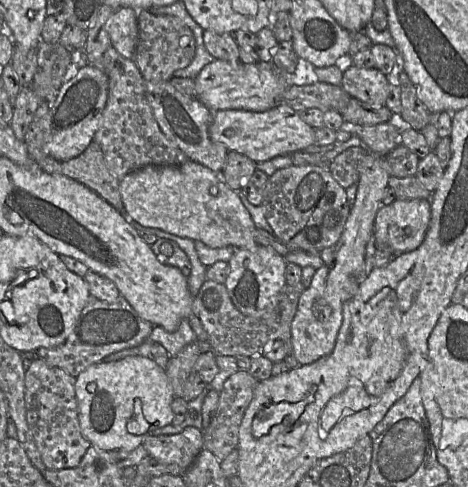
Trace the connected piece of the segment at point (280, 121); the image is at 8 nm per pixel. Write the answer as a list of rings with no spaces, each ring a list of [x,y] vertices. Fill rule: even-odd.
[[[281,102],[263,112],[241,109],[216,111],[209,127],[209,135],[214,142],[221,143],[229,151],[245,155],[256,163],[302,152],[315,143],[314,131],[296,110]]]

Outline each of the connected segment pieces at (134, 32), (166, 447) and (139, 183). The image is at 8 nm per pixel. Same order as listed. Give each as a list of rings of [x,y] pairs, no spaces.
[[[130,7],[116,9],[107,21],[107,31],[118,53],[133,59],[138,42],[138,11]]]
[[[189,426],[178,434],[148,436],[143,442],[143,447],[151,458],[164,464],[178,465],[183,471],[186,471],[204,448],[203,431]]]
[[[192,160],[176,166],[150,165],[132,171],[121,180],[120,193],[127,213],[143,226],[201,241],[212,248],[232,246],[238,249],[261,246],[254,239],[257,227],[238,194],[226,184],[221,173],[216,173]]]

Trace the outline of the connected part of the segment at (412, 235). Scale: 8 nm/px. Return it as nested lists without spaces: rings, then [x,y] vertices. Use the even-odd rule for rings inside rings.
[[[396,199],[377,211],[373,238],[394,254],[410,252],[423,242],[430,219],[430,199]]]

